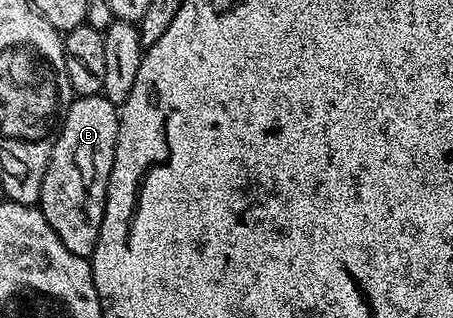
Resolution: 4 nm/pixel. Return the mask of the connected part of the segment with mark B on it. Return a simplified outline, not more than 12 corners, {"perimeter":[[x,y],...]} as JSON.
{"perimeter":[[71,103],[37,206],[89,259],[104,221],[119,108]]}

